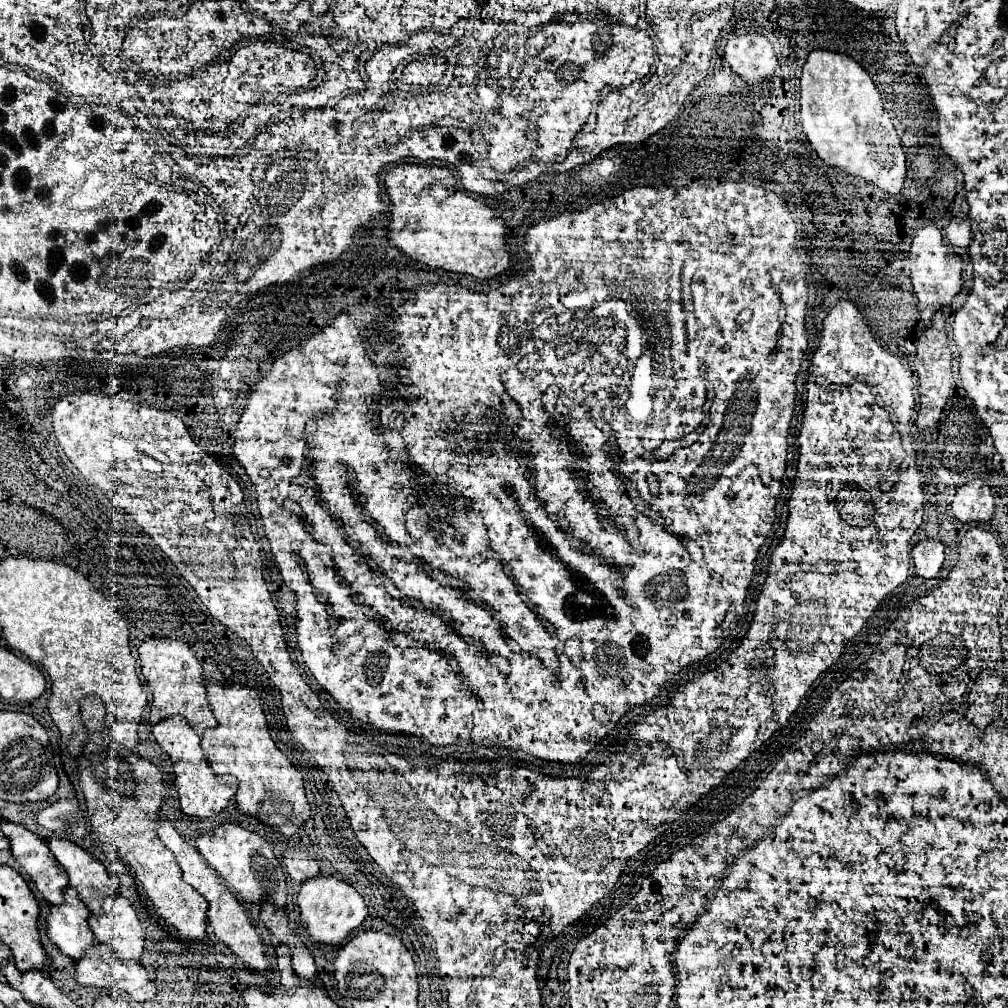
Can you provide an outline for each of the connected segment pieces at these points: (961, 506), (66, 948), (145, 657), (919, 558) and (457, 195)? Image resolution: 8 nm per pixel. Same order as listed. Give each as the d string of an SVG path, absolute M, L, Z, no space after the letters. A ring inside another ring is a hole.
M975 477L973 481L957 487L951 511L963 523L989 521L993 511L991 487L981 477Z
M67 887L63 891L65 901L61 905L51 905L45 917L47 937L71 959L81 959L83 953L95 945L95 935L89 929L87 917L89 909L79 901L77 891Z
M147 638L138 649L141 673L153 691L151 717L161 721L171 715L183 715L189 723L205 727L213 723L213 711L207 703L207 691L203 683L201 663L189 649L189 645L171 638Z
M923 539L919 541L913 551L911 551L913 563L915 563L915 571L925 577L937 577L937 573L941 571L941 563L943 563L943 543L937 539Z
M413 163L399 165L387 173L385 185L393 205L389 239L411 259L429 267L467 273L477 279L493 279L511 267L513 259L507 245L507 225L499 219L497 211L467 195L449 169ZM435 179L443 181L451 191L445 203L435 203L429 195L429 185Z

